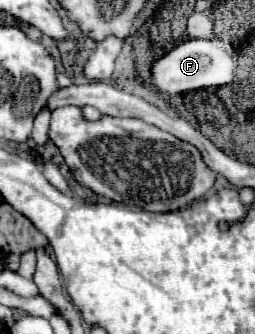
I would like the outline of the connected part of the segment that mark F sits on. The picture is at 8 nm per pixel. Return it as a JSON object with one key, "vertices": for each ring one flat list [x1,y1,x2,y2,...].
{"vertices":[[193,39,193,41,185,41,177,45,175,49,171,49,169,53,165,53,161,59,155,61,153,83,165,95,185,93,185,91,203,89,203,87,219,87,219,85,227,85,233,81,235,67,237,67,235,59,217,41,207,41,207,39,195,41]]}

